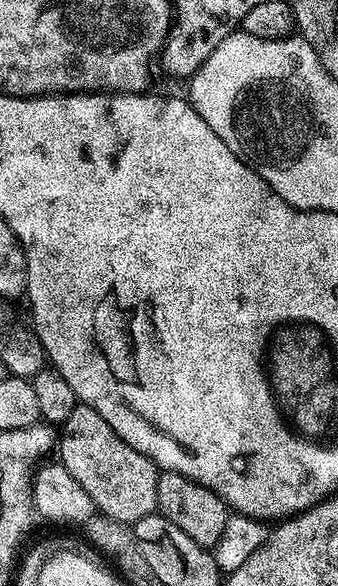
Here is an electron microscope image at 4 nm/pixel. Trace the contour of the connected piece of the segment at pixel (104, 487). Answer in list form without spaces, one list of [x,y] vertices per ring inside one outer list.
[[[77,403],[74,414],[66,418],[58,436],[59,463],[74,474],[74,482],[78,482],[78,486],[90,494],[103,515],[131,526],[157,511],[161,469],[146,458],[146,454],[127,444],[113,430],[110,422],[98,414],[98,410]]]

